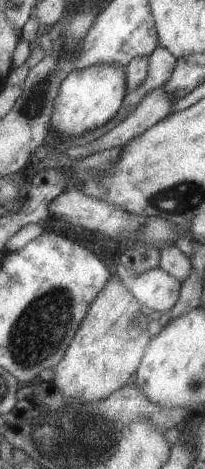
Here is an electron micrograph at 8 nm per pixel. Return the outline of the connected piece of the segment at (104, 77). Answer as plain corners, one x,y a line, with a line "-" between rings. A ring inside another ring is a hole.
94,64
79,70
70,70
60,82
49,119
49,127
57,135
71,142
74,138
104,125
117,115
126,97
123,68
110,64

